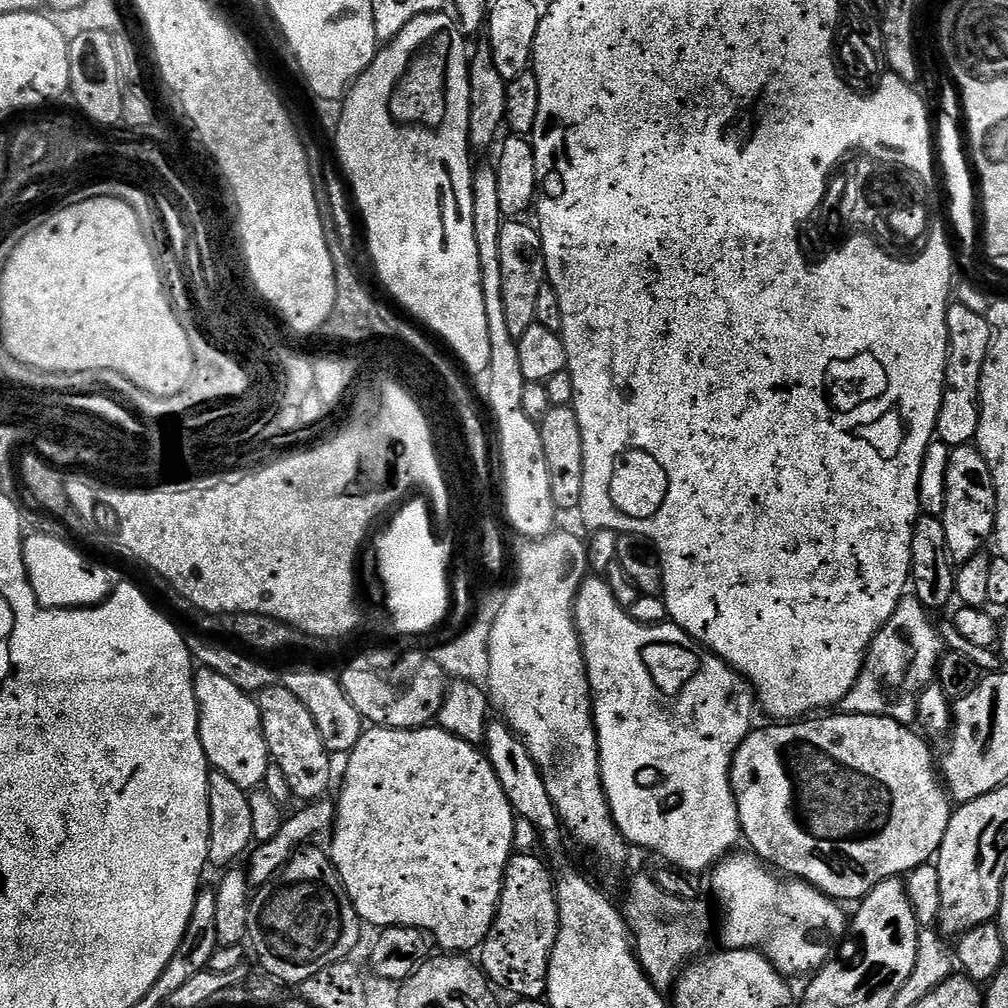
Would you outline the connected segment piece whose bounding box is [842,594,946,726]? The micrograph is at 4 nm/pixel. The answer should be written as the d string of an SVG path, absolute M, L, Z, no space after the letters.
M915 594L905 595L894 614L872 639L868 657L855 686L846 694L843 711L850 716L885 716L899 724L917 723L918 698L937 679L940 659L946 655L939 627L930 617L929 609Z

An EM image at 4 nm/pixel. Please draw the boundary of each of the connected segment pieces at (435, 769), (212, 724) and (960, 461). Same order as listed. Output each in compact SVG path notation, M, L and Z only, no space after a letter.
M429 726L427 728L385 728L369 727L360 736L352 751L347 753L348 765L344 768L344 785L340 788L340 800L335 801L336 823L331 829L332 848L330 855L336 873L344 884L352 905L356 907L361 921L365 925L373 924L376 930L385 928L418 928L430 934L437 949L448 954L468 954L468 951L479 949L484 939L490 934L496 913L500 910L500 895L504 885L504 871L508 861L514 855L513 842L515 826L518 819L507 798L502 783L498 780L487 755L477 745L462 742L445 728Z
M204 666L201 669L195 673L194 679L196 701L200 707L200 737L208 763L215 771L226 774L226 778L238 782L238 786L246 790L259 789L270 763L259 703L213 668Z
M963 444L950 451L950 462L946 466L946 506L942 519L953 565L964 565L981 555L985 551L984 543L993 539L996 530L996 487L986 458L982 458L979 448L972 444Z

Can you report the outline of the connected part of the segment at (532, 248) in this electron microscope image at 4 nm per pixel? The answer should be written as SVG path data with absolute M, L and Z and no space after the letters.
M509 219L502 226L500 235L500 250L502 253L502 302L506 305L506 323L510 325L510 334L518 341L530 326L536 323L536 307L538 306L538 290L546 283L546 273L544 271L544 254L542 252L542 242L540 233L531 223L520 224L519 219Z

